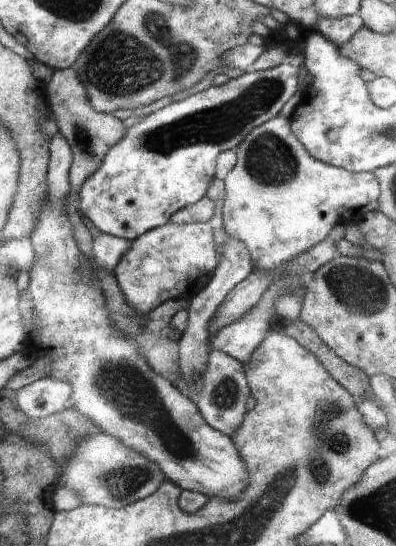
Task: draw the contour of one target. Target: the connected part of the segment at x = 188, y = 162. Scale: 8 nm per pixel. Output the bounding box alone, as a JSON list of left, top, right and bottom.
[76,63,299,242]

